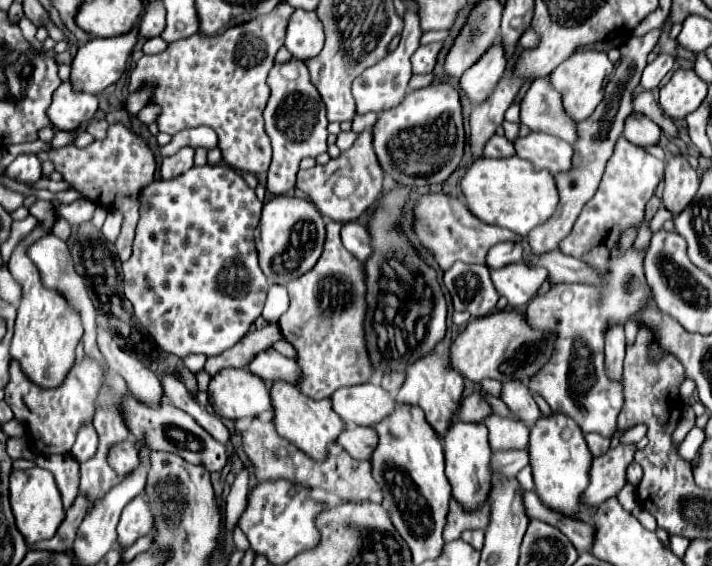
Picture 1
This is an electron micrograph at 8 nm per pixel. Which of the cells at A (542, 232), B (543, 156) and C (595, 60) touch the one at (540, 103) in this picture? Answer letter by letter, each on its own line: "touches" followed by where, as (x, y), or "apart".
A: touches (578, 134)
B: touches (553, 135)
C: touches (561, 99)

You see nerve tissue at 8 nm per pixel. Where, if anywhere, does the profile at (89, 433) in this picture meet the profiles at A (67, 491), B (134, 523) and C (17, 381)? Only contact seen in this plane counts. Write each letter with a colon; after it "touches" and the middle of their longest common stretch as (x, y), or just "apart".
A: touches (74, 458)
B: apart
C: touches (77, 434)

